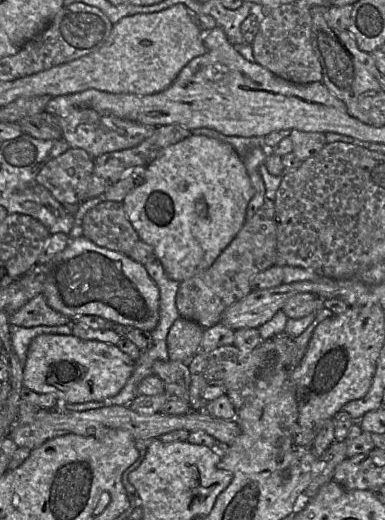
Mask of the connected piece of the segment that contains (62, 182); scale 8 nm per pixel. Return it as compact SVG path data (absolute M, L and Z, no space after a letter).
M70 147L66 152L48 161L39 171L36 182L47 188L62 204L80 204L87 200L92 180L95 157L81 148Z

